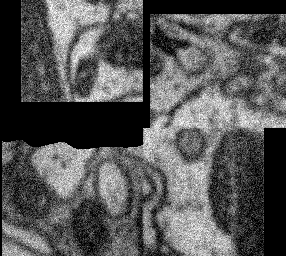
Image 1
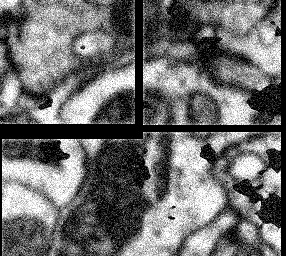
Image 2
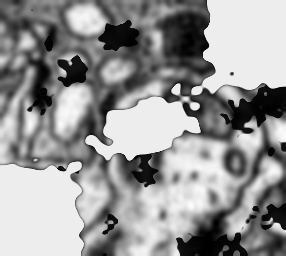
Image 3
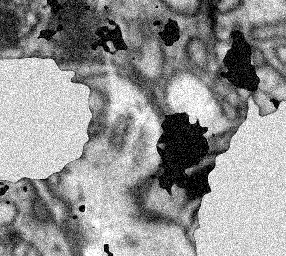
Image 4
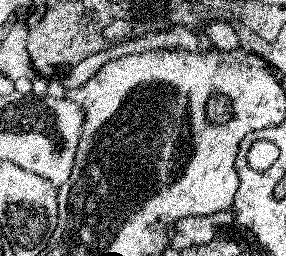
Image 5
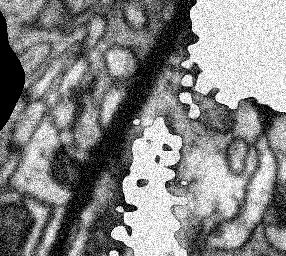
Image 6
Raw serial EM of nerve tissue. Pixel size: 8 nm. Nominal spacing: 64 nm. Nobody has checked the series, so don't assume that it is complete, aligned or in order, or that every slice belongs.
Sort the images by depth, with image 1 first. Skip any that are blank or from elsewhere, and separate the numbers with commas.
1, 5, 2, 6, 3, 4

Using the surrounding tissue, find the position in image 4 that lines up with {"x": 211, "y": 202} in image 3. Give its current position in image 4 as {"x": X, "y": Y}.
{"x": 64, "y": 199}

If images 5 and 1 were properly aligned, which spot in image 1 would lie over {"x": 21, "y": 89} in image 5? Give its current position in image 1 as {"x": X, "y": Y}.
{"x": 134, "y": 16}

